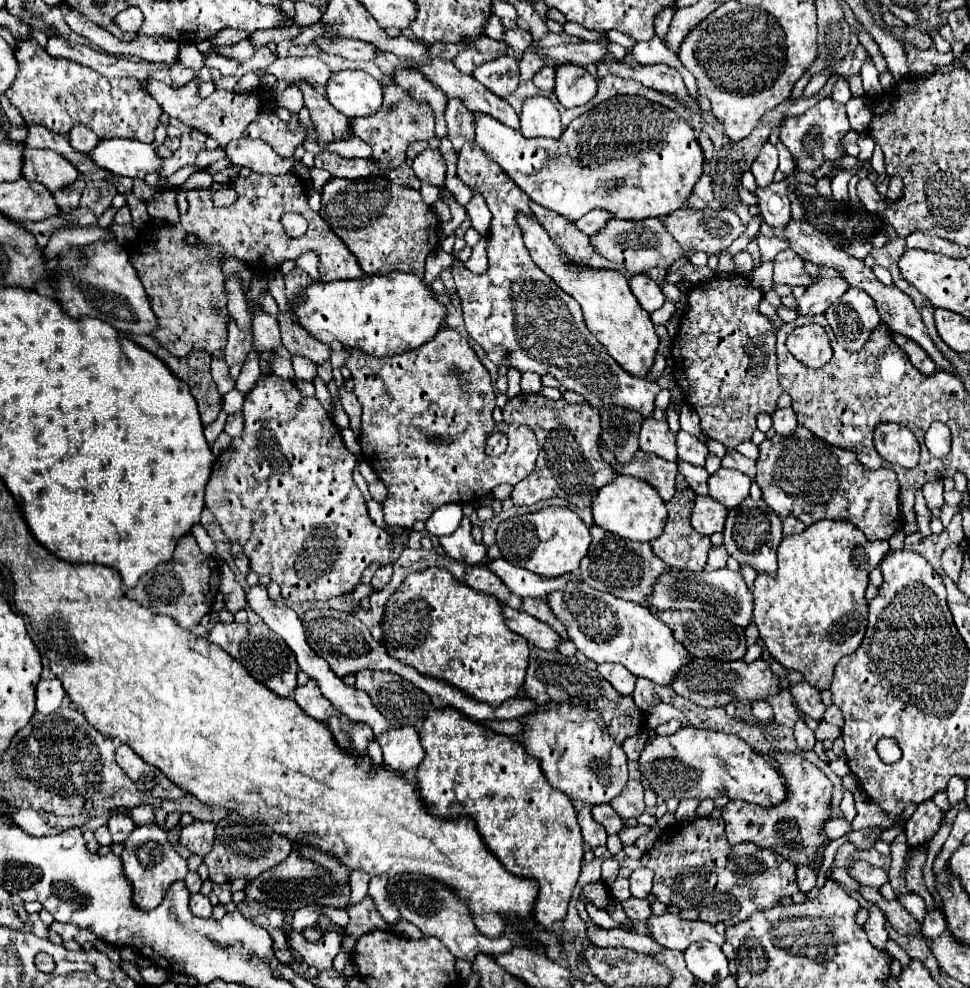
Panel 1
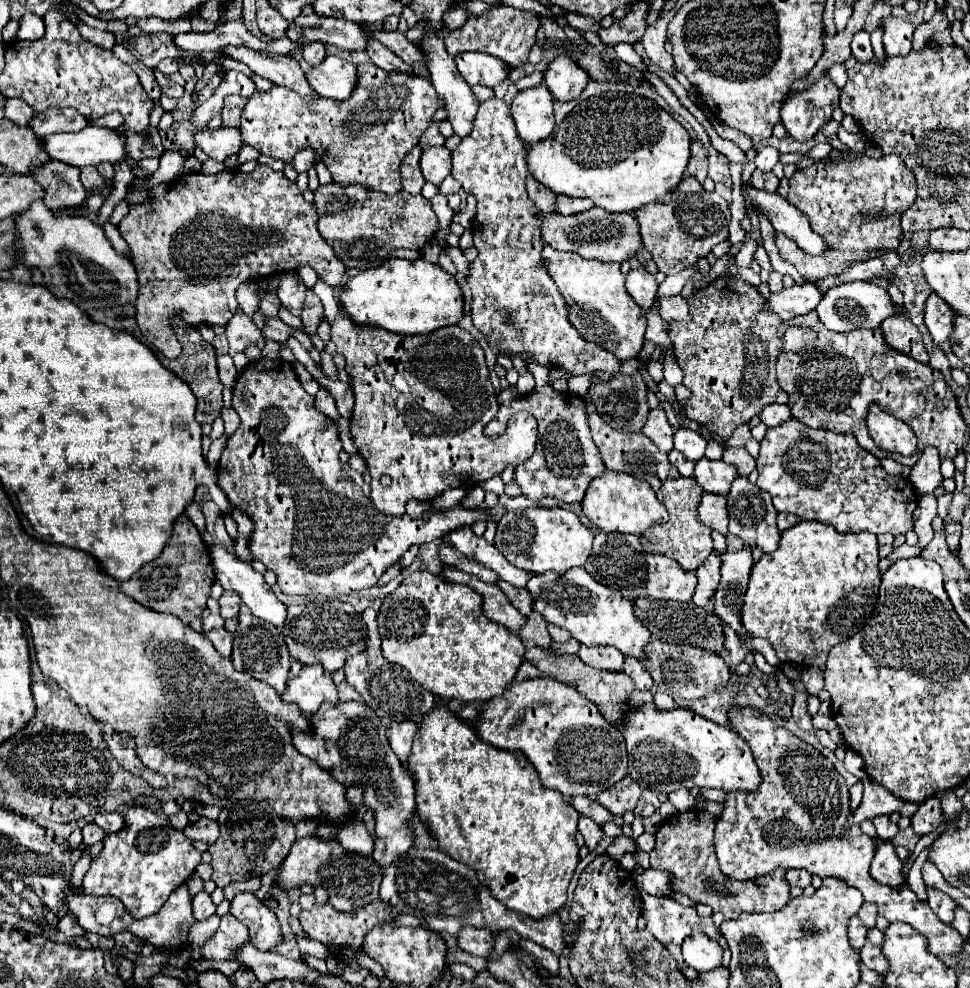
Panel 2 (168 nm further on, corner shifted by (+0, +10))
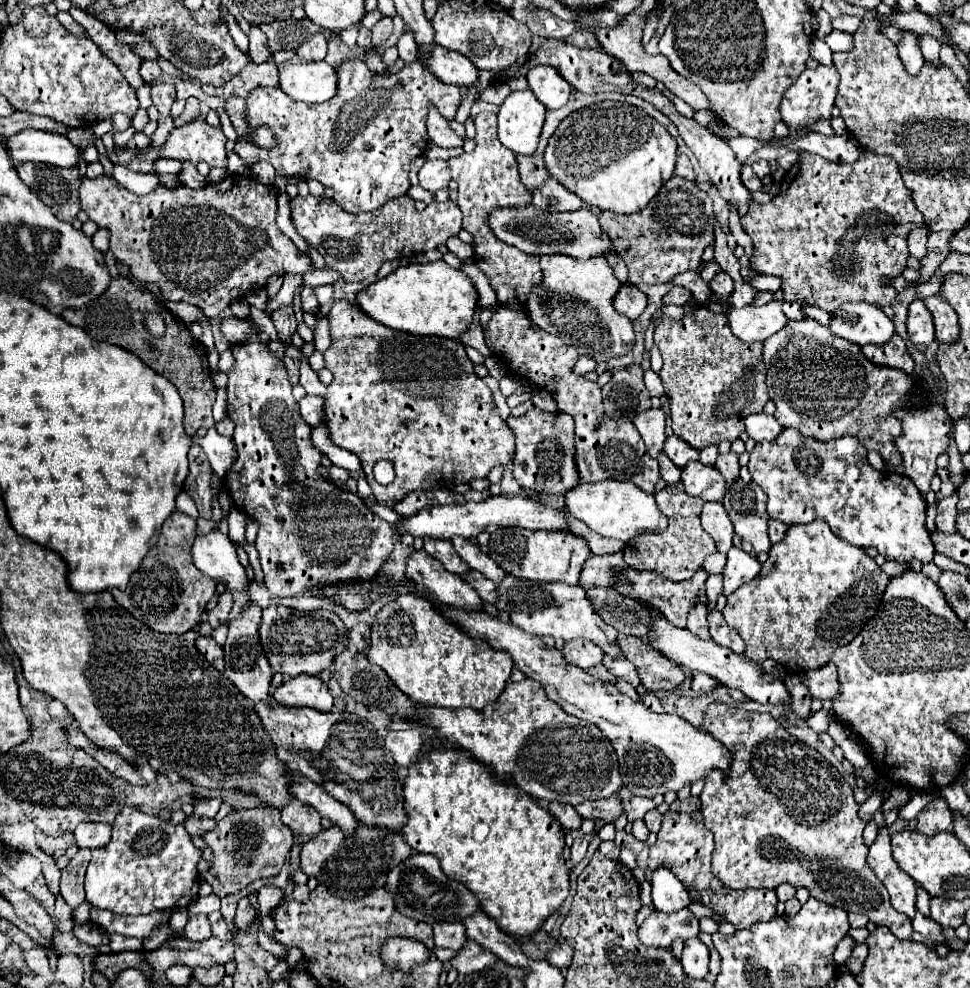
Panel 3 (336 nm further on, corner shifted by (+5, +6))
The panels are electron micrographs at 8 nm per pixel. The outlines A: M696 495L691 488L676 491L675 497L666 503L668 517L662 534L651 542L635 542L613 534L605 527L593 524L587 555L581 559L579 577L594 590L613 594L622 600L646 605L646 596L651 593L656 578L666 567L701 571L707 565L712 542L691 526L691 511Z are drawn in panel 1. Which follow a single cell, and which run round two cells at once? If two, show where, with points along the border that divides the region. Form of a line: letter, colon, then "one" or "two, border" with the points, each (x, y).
A: two, border (649, 543), (652, 551), (666, 566)

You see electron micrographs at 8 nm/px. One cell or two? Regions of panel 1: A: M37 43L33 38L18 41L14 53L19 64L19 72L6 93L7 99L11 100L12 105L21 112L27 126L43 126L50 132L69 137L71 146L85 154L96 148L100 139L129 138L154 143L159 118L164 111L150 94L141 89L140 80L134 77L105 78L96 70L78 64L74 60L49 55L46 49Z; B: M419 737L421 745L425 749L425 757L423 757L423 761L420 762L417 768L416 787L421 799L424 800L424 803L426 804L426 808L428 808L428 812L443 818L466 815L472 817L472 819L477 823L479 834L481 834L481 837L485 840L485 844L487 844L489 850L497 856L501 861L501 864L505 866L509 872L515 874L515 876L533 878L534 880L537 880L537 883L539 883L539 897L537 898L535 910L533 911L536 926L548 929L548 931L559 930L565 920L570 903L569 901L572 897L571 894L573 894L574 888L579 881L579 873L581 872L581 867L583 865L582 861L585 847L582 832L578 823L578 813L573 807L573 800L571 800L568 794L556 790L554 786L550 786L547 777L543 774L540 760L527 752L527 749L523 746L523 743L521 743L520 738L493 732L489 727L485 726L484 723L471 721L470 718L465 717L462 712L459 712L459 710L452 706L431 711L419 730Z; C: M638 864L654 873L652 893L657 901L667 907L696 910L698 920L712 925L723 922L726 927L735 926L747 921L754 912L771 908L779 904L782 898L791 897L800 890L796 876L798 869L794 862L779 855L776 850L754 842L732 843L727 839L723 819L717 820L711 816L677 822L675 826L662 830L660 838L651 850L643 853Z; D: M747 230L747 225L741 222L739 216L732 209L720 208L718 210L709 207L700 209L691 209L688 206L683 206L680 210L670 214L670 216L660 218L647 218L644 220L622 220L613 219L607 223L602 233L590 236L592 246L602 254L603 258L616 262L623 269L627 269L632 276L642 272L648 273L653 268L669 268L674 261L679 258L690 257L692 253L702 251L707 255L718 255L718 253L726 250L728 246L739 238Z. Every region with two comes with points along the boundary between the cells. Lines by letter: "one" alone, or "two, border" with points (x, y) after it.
A: two, border (68, 136), (68, 133), (76, 126), (85, 126), (99, 139)
B: one
C: one
D: two, border (662, 219), (661, 221), (664, 226), (679, 244), (683, 255)

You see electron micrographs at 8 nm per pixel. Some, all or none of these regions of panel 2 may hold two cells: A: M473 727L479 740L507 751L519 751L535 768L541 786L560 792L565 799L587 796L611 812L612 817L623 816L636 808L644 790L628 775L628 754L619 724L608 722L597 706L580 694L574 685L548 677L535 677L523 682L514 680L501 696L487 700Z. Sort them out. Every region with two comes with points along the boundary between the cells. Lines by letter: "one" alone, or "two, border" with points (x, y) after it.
A: two, border (627, 775), (601, 791), (594, 799)

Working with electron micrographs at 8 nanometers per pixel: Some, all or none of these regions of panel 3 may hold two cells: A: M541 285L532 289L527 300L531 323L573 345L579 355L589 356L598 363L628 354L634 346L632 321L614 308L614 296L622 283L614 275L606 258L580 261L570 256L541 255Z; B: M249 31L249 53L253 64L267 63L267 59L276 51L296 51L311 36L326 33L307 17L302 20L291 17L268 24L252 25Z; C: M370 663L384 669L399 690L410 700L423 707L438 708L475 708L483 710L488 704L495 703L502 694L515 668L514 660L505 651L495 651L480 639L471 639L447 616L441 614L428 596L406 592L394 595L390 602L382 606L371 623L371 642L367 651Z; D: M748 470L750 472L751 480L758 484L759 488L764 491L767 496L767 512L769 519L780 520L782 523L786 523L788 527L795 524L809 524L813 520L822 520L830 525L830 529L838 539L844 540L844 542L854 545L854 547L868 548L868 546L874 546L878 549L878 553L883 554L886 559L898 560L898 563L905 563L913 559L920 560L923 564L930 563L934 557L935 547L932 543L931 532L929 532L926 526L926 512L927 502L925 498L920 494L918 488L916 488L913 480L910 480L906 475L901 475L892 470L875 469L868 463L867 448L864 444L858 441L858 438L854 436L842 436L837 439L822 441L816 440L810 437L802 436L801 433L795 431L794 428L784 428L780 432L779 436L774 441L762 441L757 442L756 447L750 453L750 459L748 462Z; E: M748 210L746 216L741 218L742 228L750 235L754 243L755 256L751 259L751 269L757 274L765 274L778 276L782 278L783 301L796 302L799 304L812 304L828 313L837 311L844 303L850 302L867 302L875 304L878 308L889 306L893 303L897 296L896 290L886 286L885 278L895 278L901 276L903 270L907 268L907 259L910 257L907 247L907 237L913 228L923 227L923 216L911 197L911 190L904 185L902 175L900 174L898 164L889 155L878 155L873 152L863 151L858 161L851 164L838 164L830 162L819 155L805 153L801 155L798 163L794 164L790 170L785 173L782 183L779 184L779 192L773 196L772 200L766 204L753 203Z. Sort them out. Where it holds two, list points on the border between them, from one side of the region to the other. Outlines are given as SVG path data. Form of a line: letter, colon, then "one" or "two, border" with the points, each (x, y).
A: one
B: two, border (260, 25), (259, 28), (266, 36), (267, 45), (273, 52)
C: one
D: one
E: one

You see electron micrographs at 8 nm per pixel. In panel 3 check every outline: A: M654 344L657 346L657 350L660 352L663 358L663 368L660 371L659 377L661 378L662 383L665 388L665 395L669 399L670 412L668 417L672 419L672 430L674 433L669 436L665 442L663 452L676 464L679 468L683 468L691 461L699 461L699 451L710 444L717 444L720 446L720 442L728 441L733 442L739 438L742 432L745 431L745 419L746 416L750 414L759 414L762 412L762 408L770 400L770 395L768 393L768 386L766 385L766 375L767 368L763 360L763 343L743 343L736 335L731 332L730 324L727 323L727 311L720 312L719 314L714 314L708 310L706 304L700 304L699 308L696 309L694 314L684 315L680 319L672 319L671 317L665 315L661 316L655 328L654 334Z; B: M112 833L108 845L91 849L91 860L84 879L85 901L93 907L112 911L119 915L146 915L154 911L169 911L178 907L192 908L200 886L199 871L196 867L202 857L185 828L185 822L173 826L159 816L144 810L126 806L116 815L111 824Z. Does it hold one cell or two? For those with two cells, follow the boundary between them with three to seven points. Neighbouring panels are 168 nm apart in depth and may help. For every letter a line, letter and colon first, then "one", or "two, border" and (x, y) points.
A: two, border (673, 434), (678, 435), (699, 450)
B: one

